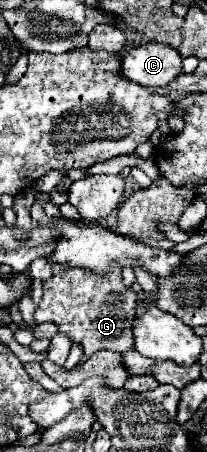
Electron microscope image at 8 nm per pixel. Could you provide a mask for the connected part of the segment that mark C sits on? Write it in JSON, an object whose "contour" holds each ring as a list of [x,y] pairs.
{"contour":[[[143,44],[121,56],[121,76],[139,86],[167,86],[181,74],[181,56],[165,44]]]}

